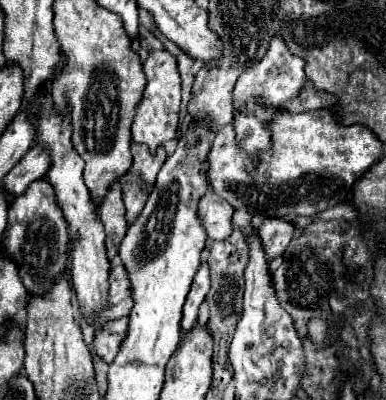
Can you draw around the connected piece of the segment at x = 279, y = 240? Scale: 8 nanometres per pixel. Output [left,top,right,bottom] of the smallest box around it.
[258,219,296,259]

